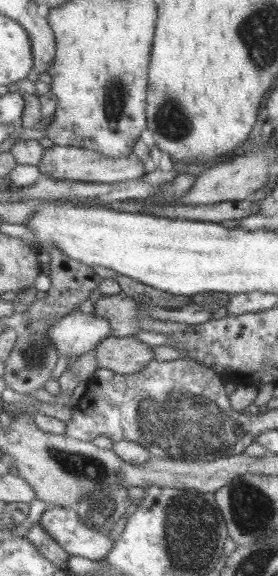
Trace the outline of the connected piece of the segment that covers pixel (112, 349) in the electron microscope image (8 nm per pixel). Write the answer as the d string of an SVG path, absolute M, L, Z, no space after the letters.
M133 336L103 339L94 349L96 365L126 375L142 371L154 361L152 346L141 343Z

